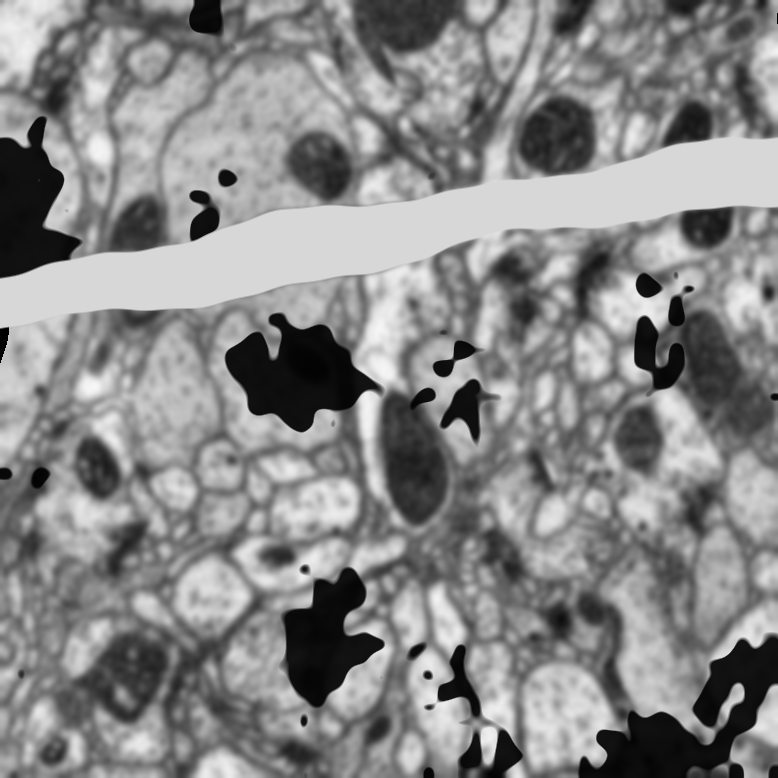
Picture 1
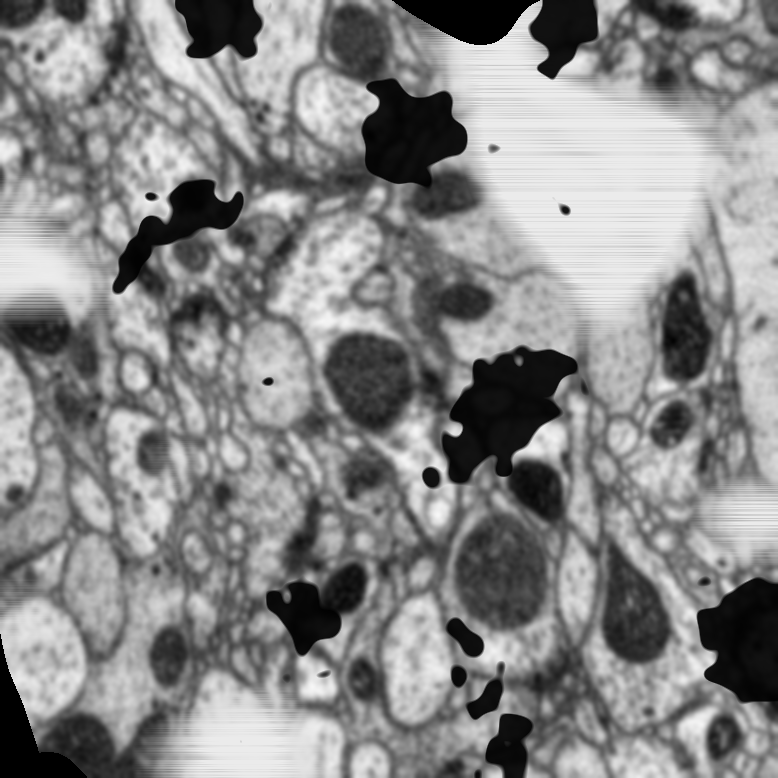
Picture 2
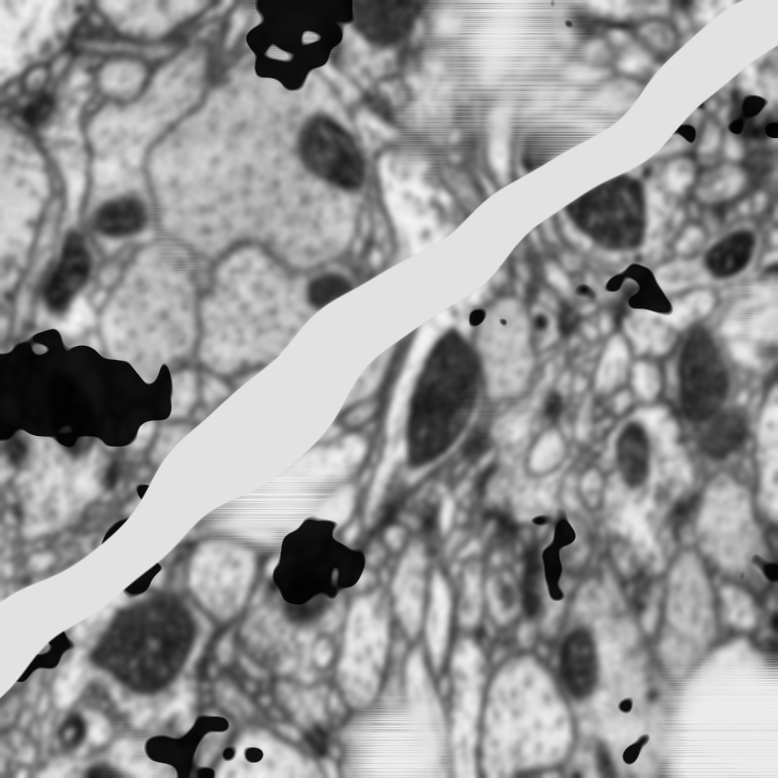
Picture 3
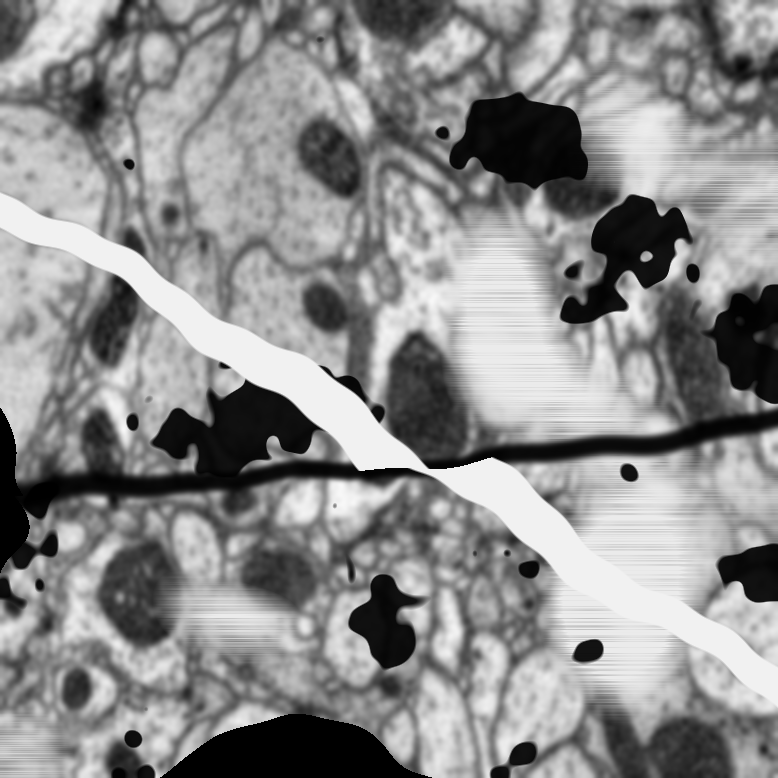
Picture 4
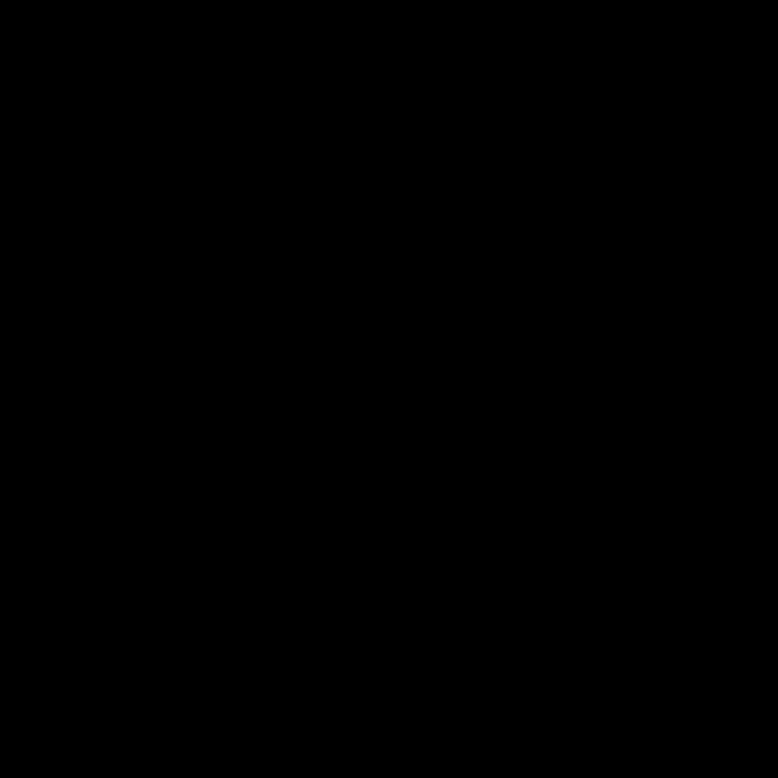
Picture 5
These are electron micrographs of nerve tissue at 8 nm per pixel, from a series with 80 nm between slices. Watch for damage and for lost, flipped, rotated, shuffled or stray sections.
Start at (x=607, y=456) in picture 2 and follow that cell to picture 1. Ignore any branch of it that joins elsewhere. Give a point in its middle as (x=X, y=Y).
(x=219, y=516)

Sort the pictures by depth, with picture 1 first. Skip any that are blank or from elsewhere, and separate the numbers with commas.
1, 3, 4, 2

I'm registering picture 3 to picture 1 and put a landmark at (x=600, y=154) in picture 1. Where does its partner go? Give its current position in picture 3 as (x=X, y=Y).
(x=649, y=241)

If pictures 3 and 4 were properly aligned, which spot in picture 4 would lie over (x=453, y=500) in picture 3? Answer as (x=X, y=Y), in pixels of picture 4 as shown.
(x=440, y=513)

